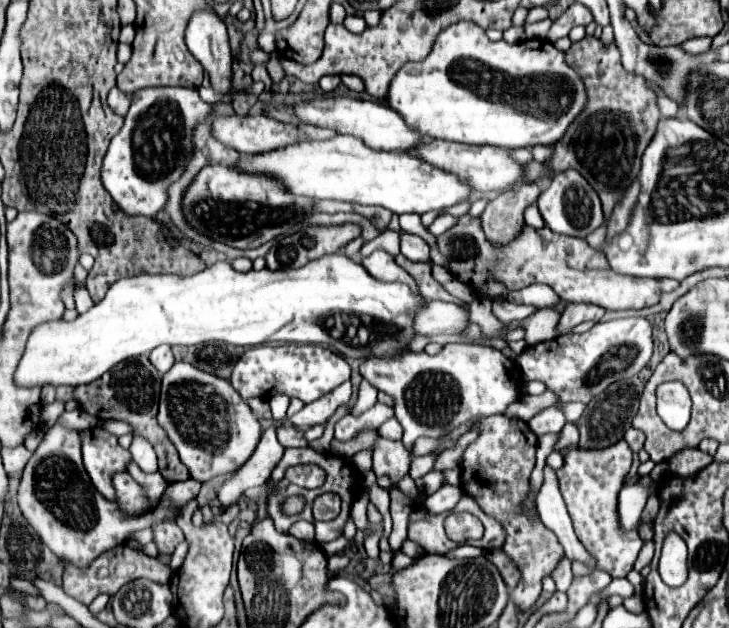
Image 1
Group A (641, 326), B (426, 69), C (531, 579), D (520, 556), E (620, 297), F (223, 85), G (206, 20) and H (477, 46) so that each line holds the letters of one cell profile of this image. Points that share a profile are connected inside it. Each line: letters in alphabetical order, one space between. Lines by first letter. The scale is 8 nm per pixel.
A
B H
C D
E
F G

